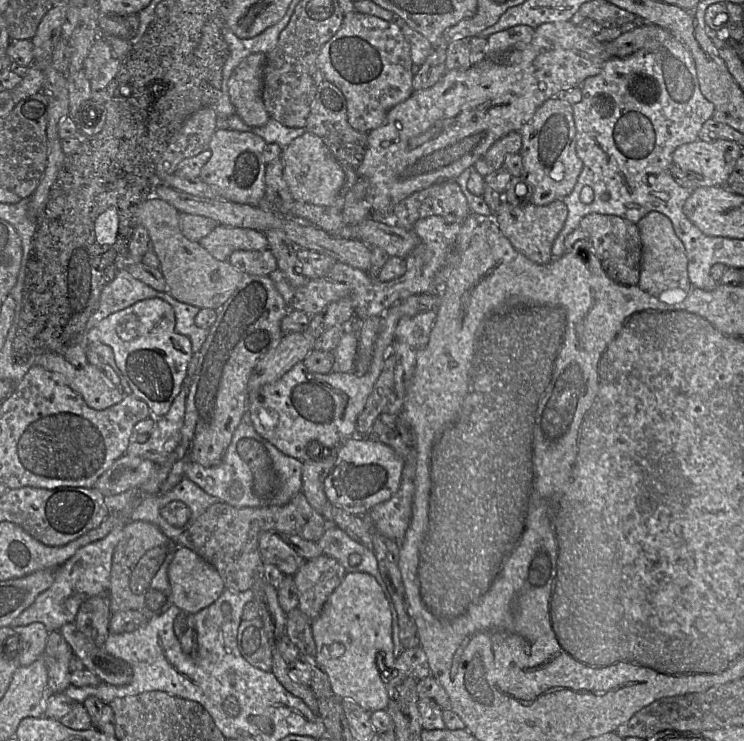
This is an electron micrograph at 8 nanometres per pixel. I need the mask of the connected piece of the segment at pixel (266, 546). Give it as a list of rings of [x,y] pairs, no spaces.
[[[261,533],[258,548],[263,564],[275,565],[284,575],[293,576],[306,561],[285,543],[278,533]]]

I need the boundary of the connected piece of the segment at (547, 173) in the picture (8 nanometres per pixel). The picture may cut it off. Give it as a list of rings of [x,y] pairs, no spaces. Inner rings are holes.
[[[557,97],[546,100],[520,130],[523,177],[530,188],[528,203],[544,206],[569,195],[582,171],[583,163],[576,153],[576,127],[573,108]]]

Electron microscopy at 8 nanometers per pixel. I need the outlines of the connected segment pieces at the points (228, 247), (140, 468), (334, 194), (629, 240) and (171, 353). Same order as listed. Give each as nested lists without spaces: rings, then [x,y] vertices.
[[[219,225],[198,243],[219,261],[228,261],[230,255],[237,250],[268,248],[268,241],[260,231]]]
[[[124,454],[99,477],[94,485],[104,497],[138,488],[155,472],[157,465],[147,459]]]
[[[306,131],[281,149],[283,179],[292,198],[315,205],[335,206],[342,210],[344,197],[340,190],[344,185],[345,173],[321,138]]]
[[[591,213],[581,220],[580,228],[586,233],[603,269],[611,279],[626,286],[638,285],[641,271],[642,241],[636,224],[615,215]]]
[[[160,298],[139,301],[112,313],[86,332],[86,342],[99,340],[113,350],[115,361],[130,386],[130,393],[148,405],[152,416],[164,416],[180,392],[193,356],[190,339],[175,331],[175,312]]]

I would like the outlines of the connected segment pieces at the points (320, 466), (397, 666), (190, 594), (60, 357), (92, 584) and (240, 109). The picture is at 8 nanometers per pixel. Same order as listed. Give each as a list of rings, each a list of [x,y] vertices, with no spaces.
[[[333,449],[330,457],[309,459],[302,462],[302,490],[313,509],[322,515],[322,510],[330,501],[324,492],[324,480],[332,471],[337,450]]]
[[[419,646],[411,649],[403,649],[403,652],[396,658],[394,663],[393,679],[386,679],[386,683],[397,688],[405,679],[422,679],[431,676],[428,659]]]
[[[178,547],[168,569],[173,605],[196,614],[215,602],[225,585],[217,570],[195,552]]]
[[[47,351],[37,355],[36,364],[61,375],[93,409],[109,408],[121,402],[124,397],[124,392],[90,363],[84,368],[76,368],[63,353]]]
[[[115,527],[104,538],[87,544],[76,551],[56,569],[52,585],[39,594],[34,602],[13,621],[11,626],[25,626],[33,622],[43,623],[48,632],[75,621],[80,605],[88,598],[109,594],[110,572],[114,550],[123,537],[123,528]]]
[[[252,53],[238,64],[228,80],[236,115],[251,127],[263,126],[270,118],[262,100],[265,62],[265,53]]]

